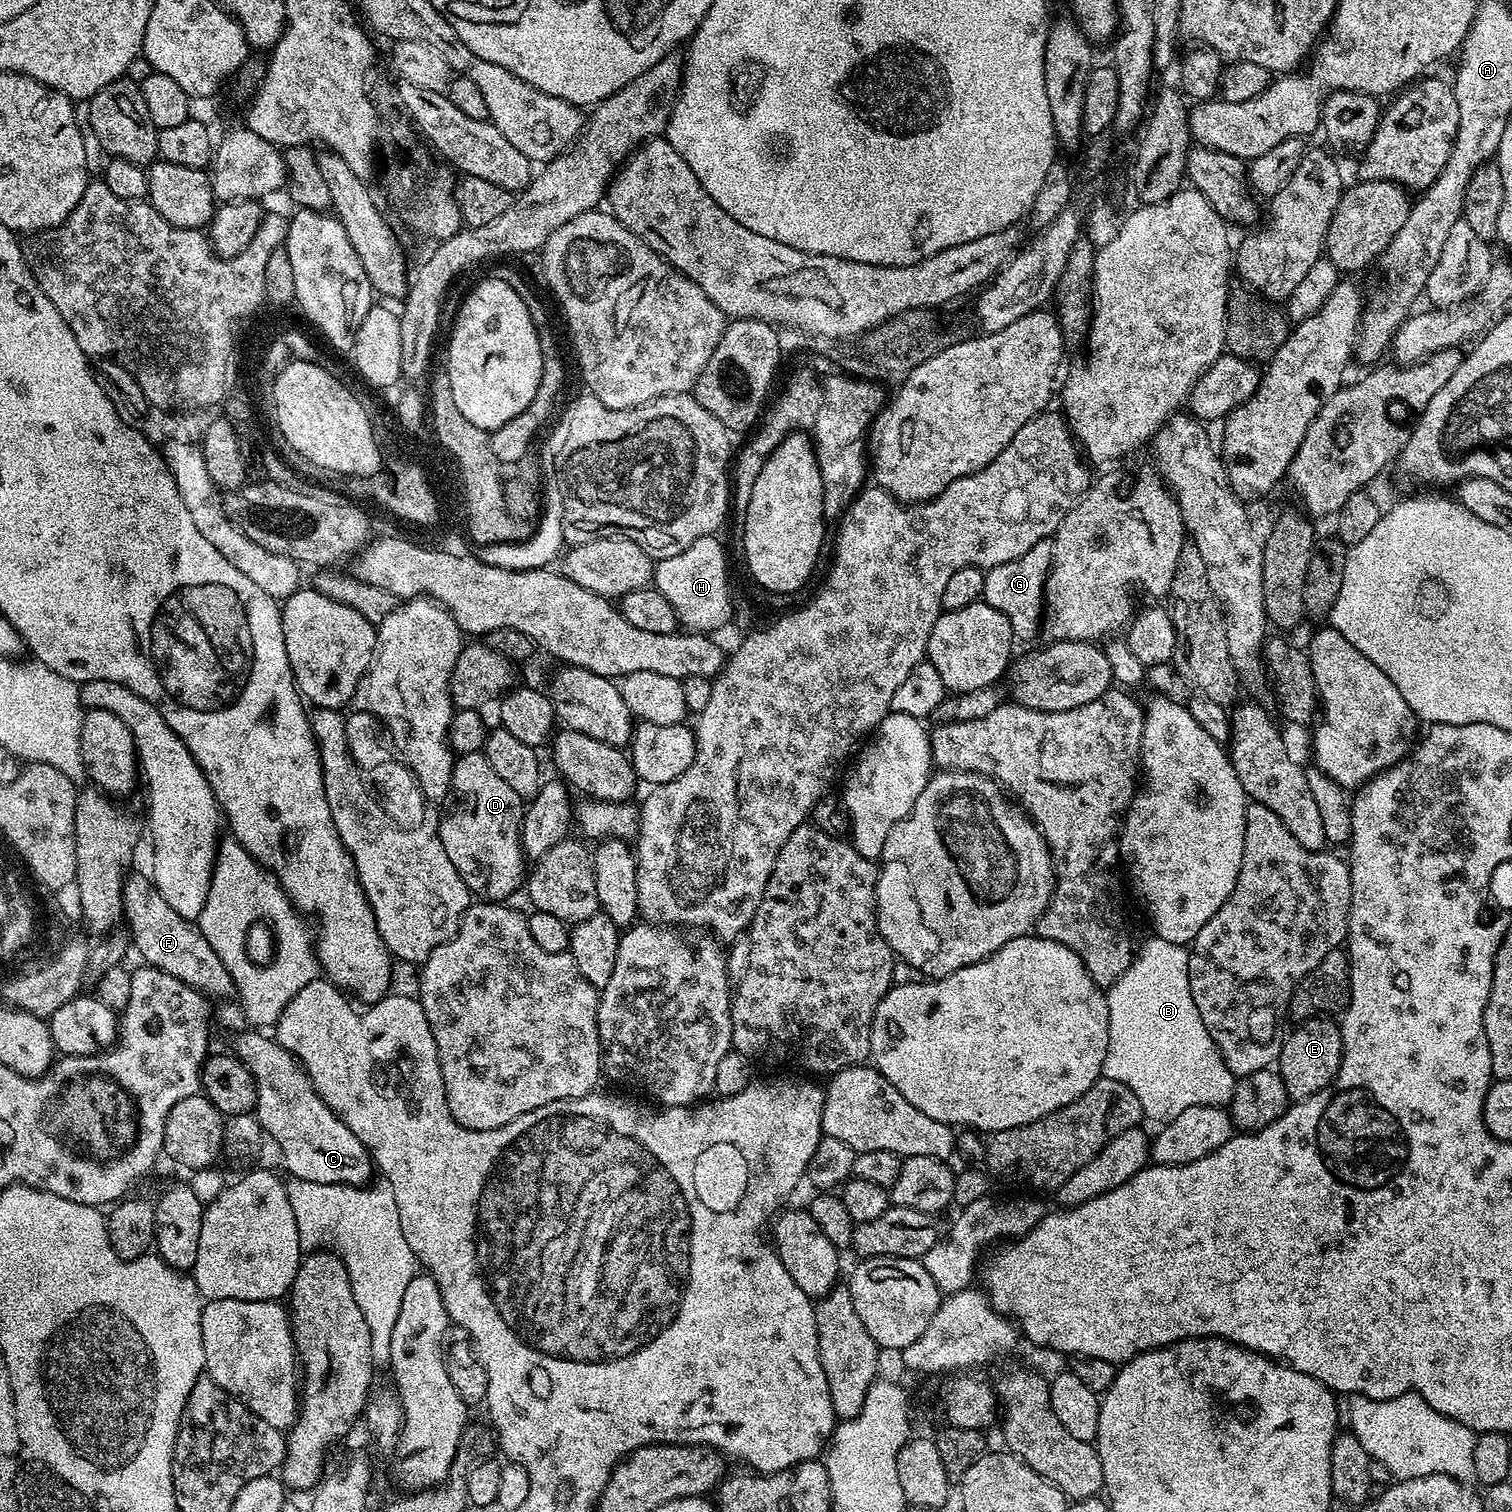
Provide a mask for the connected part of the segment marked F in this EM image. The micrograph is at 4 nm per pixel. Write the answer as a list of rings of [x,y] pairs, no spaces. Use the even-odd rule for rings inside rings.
[[[129,875],[123,882],[124,908],[123,919],[128,919],[130,940],[134,948],[140,951],[140,956],[149,968],[157,968],[174,978],[178,978],[184,984],[190,984],[198,992],[204,993],[209,998],[215,996],[232,996],[234,989],[232,979],[222,966],[218,954],[206,942],[206,938],[200,932],[195,923],[191,924],[188,916],[178,914],[157,892],[156,885],[147,875]]]

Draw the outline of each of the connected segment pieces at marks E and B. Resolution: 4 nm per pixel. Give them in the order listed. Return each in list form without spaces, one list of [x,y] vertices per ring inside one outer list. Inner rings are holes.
[[[1313,1016],[1295,1025],[1296,1029],[1289,1031],[1284,1037],[1284,1044],[1280,1048],[1280,1058],[1278,1061],[1278,1071],[1282,1082],[1286,1086],[1286,1094],[1289,1101],[1299,1102],[1309,1100],[1314,1094],[1318,1094],[1322,1089],[1329,1087],[1335,1081],[1340,1063],[1344,1061],[1344,1039],[1340,1033],[1340,1024],[1335,1019],[1328,1016]]]
[[[1153,935],[1151,939],[1139,945],[1136,961],[1130,970],[1126,970],[1126,974],[1122,974],[1122,978],[1107,989],[1110,1022],[1103,1075],[1114,1082],[1122,1082],[1122,1086],[1130,1086],[1149,1121],[1167,1122],[1178,1118],[1182,1110],[1190,1110],[1190,1106],[1227,1105],[1231,1101],[1237,1077],[1232,1075],[1220,1057],[1198,1014],[1198,1006],[1194,1006],[1188,977],[1189,949],[1182,944],[1166,942],[1158,935]]]

